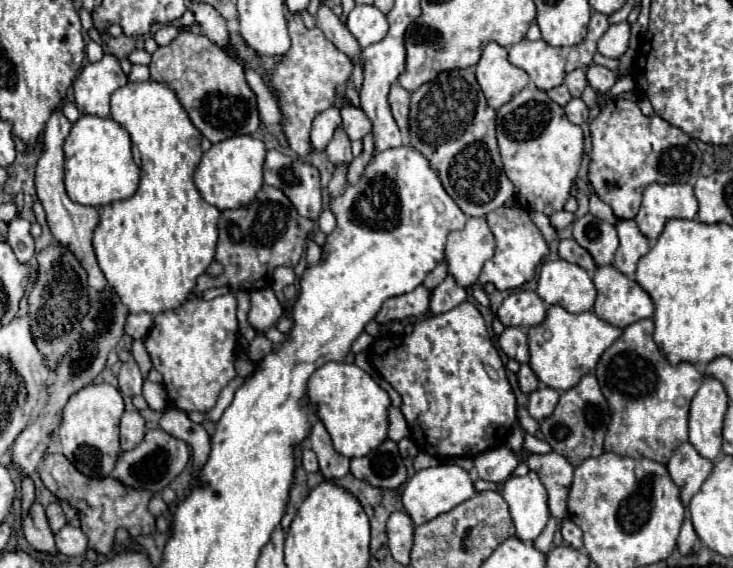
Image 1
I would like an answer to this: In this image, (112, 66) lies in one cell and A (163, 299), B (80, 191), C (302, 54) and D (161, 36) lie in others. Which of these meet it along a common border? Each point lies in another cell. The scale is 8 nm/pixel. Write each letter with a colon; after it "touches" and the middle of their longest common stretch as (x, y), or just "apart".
A: touches (111, 97)
B: touches (95, 114)
C: apart
D: apart

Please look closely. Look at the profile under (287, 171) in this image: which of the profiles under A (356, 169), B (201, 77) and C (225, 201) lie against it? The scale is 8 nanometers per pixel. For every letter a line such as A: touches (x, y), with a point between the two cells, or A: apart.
A: apart
B: apart
C: touches (262, 167)

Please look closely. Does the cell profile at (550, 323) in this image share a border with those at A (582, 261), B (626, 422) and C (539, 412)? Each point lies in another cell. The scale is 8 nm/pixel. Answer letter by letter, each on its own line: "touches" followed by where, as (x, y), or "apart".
A: apart
B: touches (607, 348)
C: touches (550, 388)

